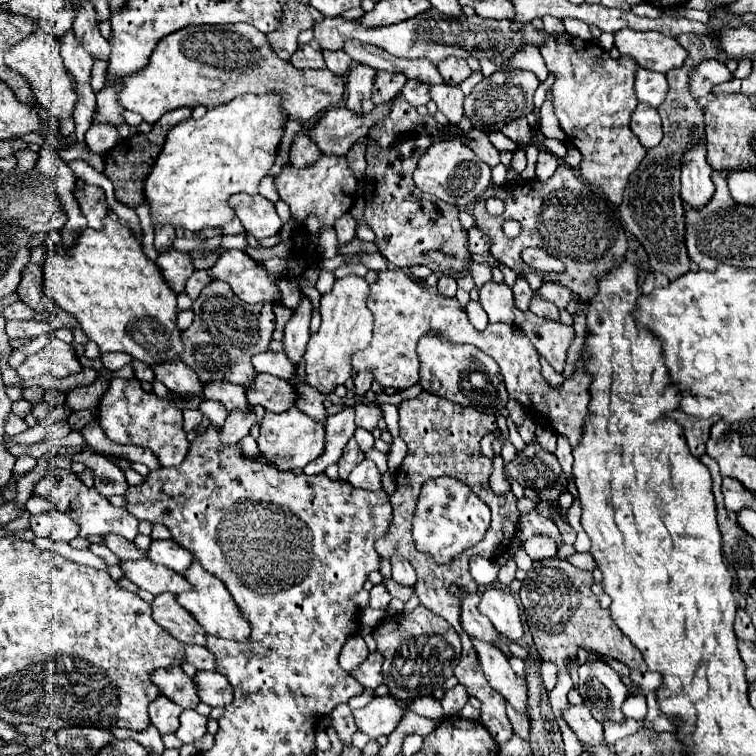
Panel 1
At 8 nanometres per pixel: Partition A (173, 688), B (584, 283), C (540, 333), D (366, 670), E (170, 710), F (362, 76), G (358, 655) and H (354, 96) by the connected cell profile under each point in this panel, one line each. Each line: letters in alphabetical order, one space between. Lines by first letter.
A
B
C
D
E
F H
G

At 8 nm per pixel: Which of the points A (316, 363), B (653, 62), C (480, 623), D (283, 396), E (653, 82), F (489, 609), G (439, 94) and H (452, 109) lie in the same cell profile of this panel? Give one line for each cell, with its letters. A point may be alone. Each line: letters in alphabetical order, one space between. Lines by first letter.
A
B
C
D
E
F
G H

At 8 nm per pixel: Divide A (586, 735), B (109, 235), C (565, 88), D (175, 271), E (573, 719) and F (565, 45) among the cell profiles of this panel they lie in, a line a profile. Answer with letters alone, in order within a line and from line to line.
A E
B
C F
D

